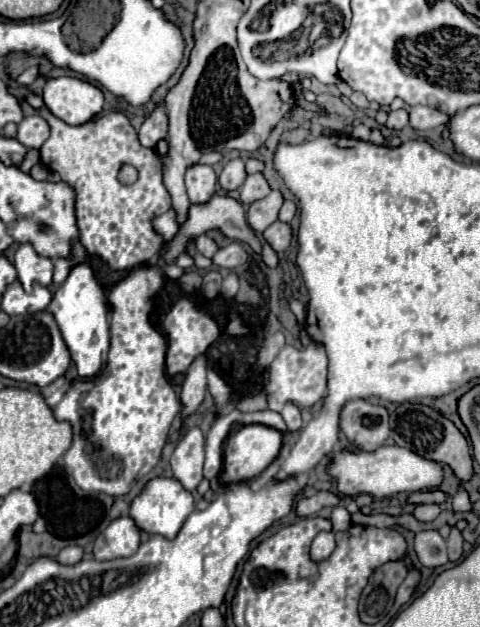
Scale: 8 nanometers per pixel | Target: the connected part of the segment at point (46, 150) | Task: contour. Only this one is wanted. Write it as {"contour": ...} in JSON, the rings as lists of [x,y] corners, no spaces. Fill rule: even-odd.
{"contour":[[[39,109],[39,115],[45,117],[51,125],[51,137],[43,143],[41,149],[41,163],[47,169],[57,171],[61,175],[61,181],[75,189],[77,225],[81,231],[81,243],[83,247],[87,245],[87,253],[97,253],[111,269],[117,271],[151,261],[159,253],[159,247],[139,247],[137,209],[141,221],[147,223],[145,233],[149,231],[149,237],[155,237],[157,233],[151,227],[153,217],[163,215],[163,211],[167,211],[167,201],[171,201],[171,195],[163,185],[161,157],[157,155],[157,151],[147,149],[139,143],[137,131],[119,111],[91,119],[79,127],[63,123],[47,109]],[[123,163],[137,167],[139,171],[139,179],[133,185],[121,185],[117,181],[117,173]]]}

